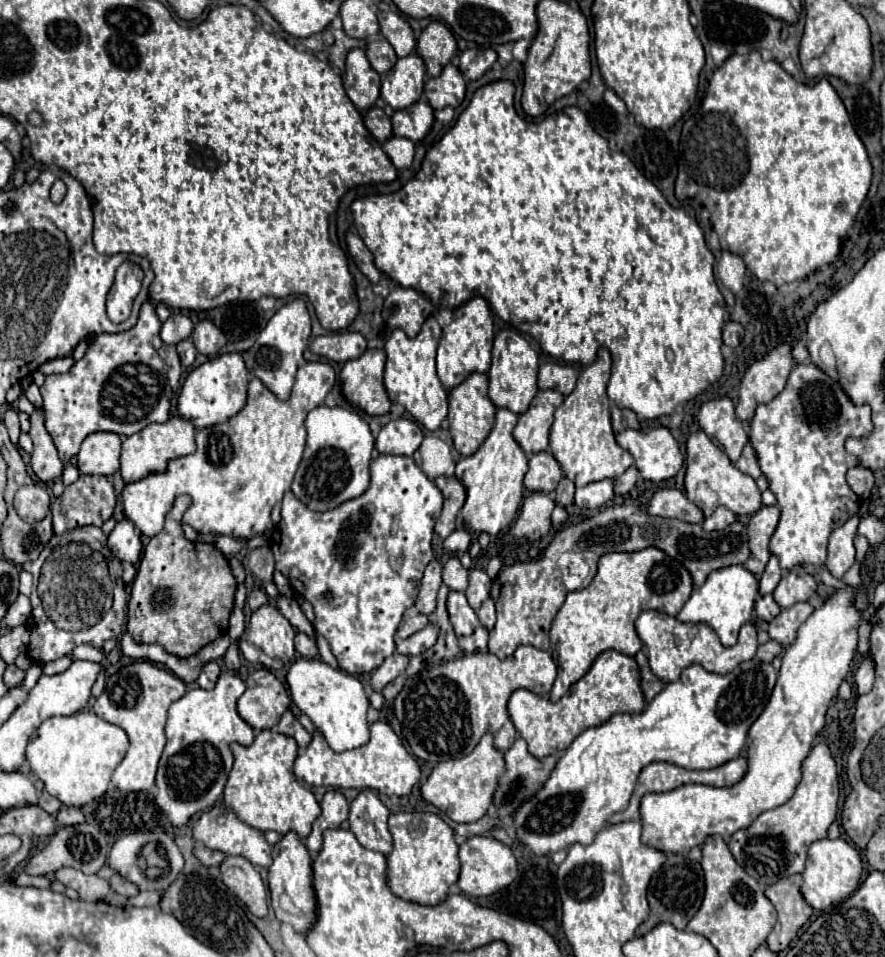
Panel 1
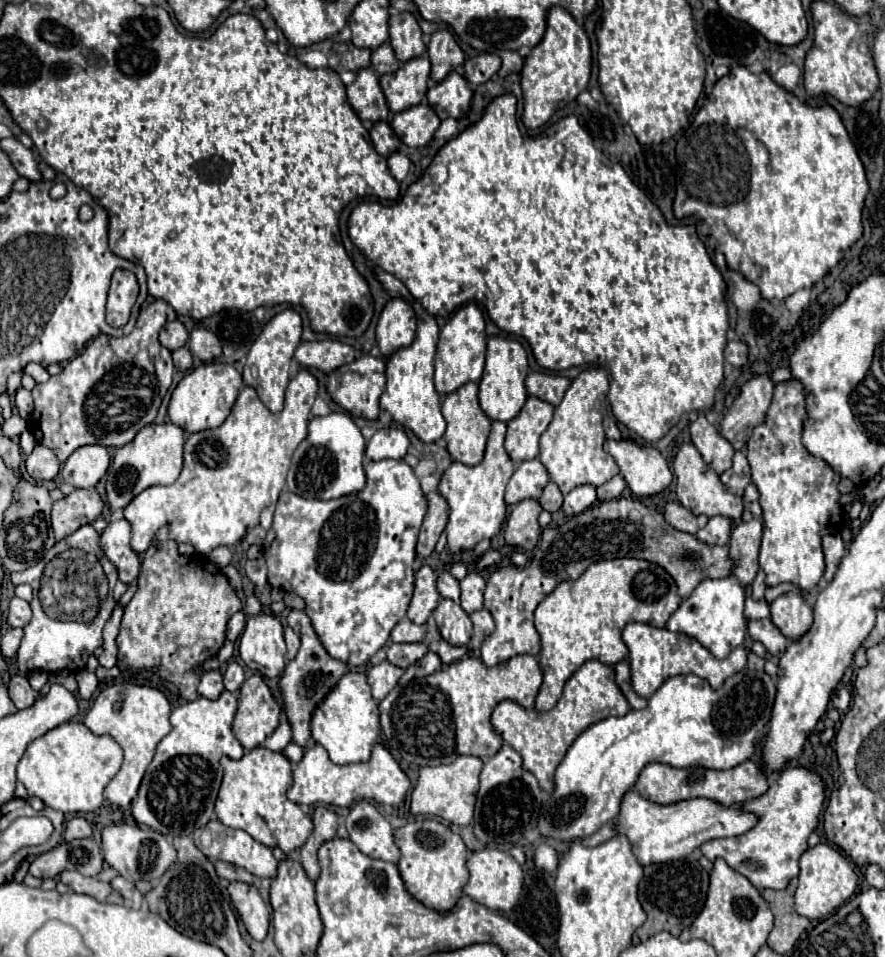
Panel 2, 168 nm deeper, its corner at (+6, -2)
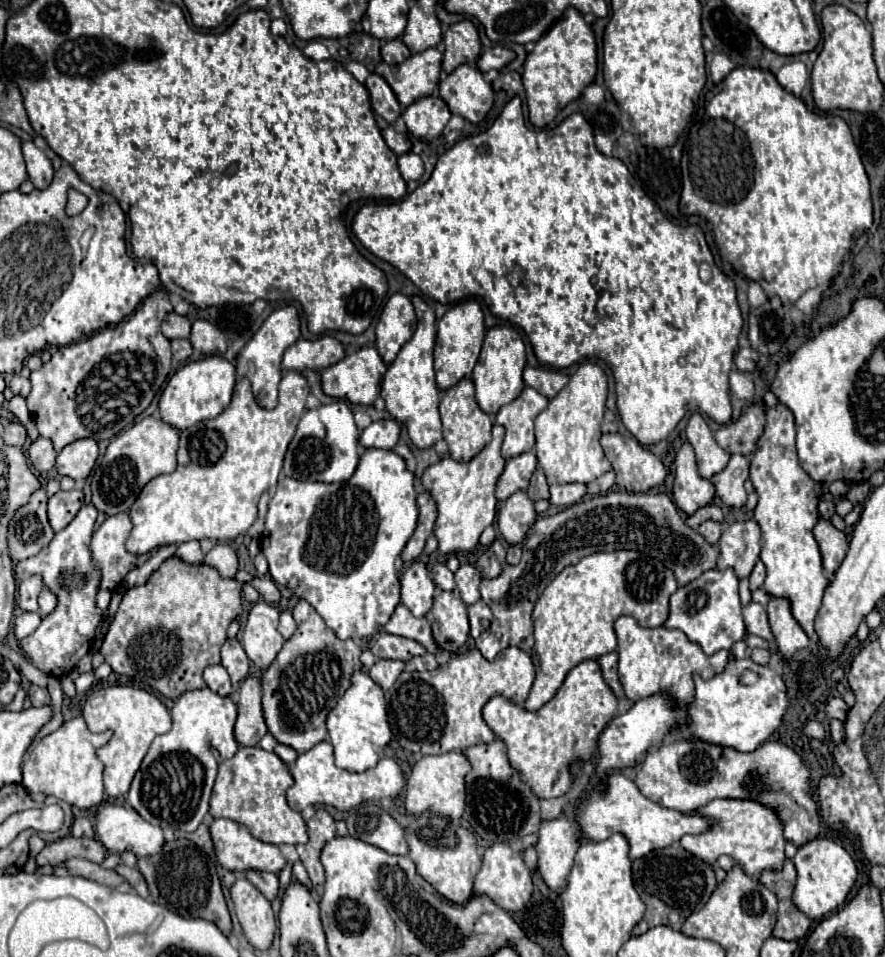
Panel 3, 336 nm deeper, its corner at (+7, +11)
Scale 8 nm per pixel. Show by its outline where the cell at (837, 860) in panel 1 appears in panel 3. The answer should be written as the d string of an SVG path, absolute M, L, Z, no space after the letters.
M824 837L812 839L806 845L802 845L794 857L794 865L798 871L798 879L796 879L792 901L802 913L806 913L810 919L816 919L816 921L836 911L844 903L846 895L850 893L858 877L856 863L846 853L846 849L842 849L840 845Z

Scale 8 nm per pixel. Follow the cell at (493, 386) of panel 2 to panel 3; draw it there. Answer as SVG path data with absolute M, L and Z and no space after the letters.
M496 325L488 329L478 363L472 371L472 381L476 385L476 401L484 413L496 415L500 407L512 403L522 393L524 367L526 367L526 353L524 353L524 341L518 329L506 327L506 325Z

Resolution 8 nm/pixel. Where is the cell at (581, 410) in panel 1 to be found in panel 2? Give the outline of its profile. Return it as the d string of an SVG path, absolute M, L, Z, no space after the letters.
M585 370L581 372L565 392L561 404L555 408L555 416L549 428L541 434L541 454L539 460L549 472L549 478L559 486L561 494L569 494L573 488L591 484L601 486L619 474L615 460L603 450L603 408L609 390L609 380L605 370Z

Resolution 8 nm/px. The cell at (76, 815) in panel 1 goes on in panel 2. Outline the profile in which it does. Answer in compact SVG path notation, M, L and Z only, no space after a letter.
M73 816L71 820L67 820L65 822L65 840L67 842L71 842L71 840L75 840L75 838L91 838L91 826L89 826L89 822L85 820L85 818L81 818L81 816Z

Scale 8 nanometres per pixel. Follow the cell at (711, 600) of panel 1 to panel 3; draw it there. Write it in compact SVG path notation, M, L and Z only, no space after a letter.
M712 569L702 573L702 577L690 581L690 585L678 587L670 597L670 615L664 623L666 627L676 627L684 631L692 641L700 643L706 655L712 655L720 649L730 649L746 633L742 633L744 617L742 605L738 599L738 577L734 569Z

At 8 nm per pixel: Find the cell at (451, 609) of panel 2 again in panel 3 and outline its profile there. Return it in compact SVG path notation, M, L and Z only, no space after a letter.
M440 591L426 617L432 623L434 641L442 651L456 653L466 643L470 633L466 603L454 591Z

